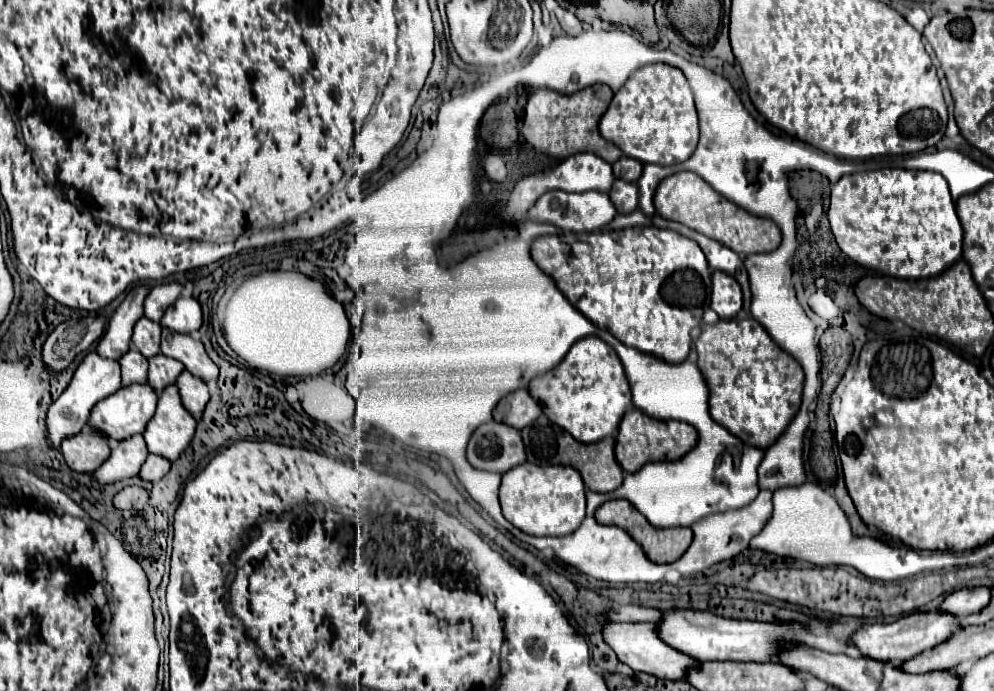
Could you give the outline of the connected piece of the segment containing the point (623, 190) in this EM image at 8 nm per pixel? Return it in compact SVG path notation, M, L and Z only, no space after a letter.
M616 180L608 196L620 214L630 214L632 210L638 208L638 186L632 182Z

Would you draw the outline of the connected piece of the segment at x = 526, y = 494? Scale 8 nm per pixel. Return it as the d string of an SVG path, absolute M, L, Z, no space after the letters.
M524 462L502 476L500 506L504 518L532 536L572 534L586 516L586 488L578 470L570 466L538 466Z

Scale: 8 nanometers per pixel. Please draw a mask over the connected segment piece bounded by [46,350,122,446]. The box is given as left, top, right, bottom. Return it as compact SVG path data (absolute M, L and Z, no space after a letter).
M96 350L88 352L82 358L82 362L78 364L68 388L60 394L60 398L48 410L48 420L46 420L48 438L54 446L60 446L62 438L72 436L72 434L80 432L86 426L86 422L90 418L90 410L98 400L102 400L102 398L106 398L112 392L122 388L122 376L118 376L118 372L120 372L118 360L106 360L104 356L98 356Z

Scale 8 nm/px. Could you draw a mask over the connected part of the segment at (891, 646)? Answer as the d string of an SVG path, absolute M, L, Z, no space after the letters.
M928 610L928 612L912 612L908 616L898 618L892 624L868 624L864 626L864 630L858 630L852 636L852 644L858 646L858 650L862 652L862 656L874 658L874 660L882 660L882 662L902 662L902 660L910 660L910 656L918 656L924 650L930 650L938 644L942 644L942 640L948 640L958 628L960 624L960 616L950 616L950 612L942 612L942 610Z

